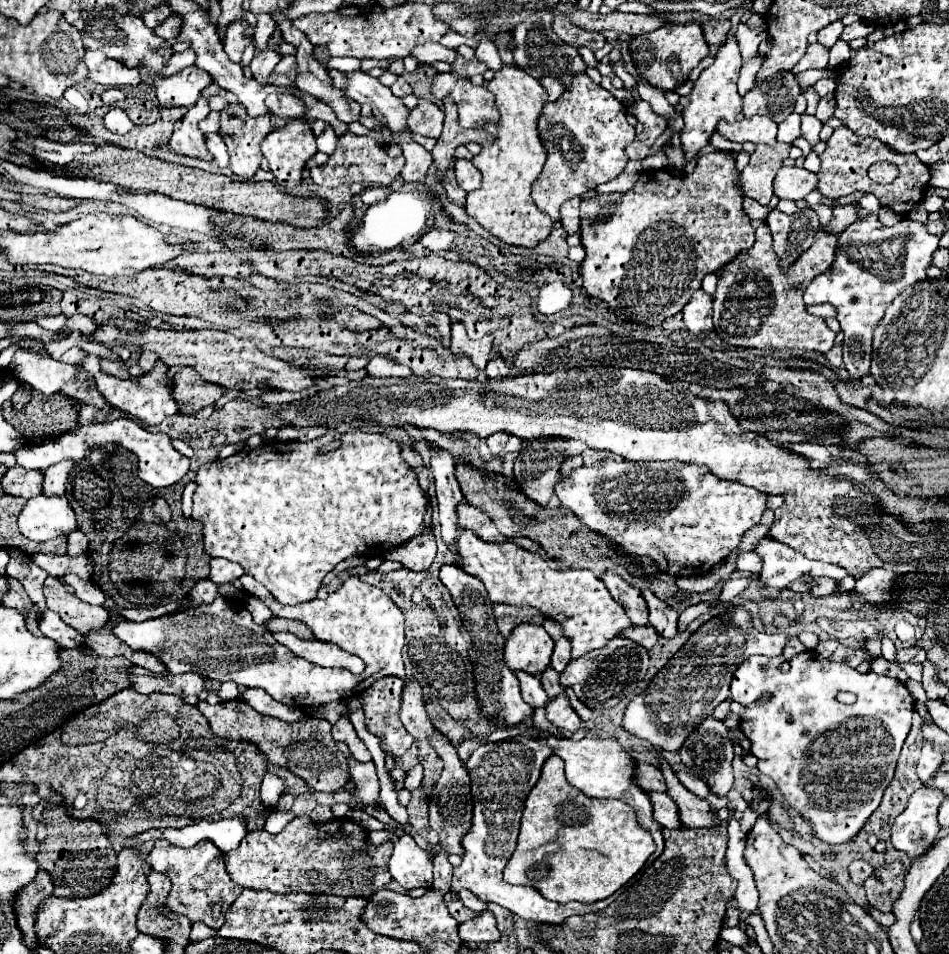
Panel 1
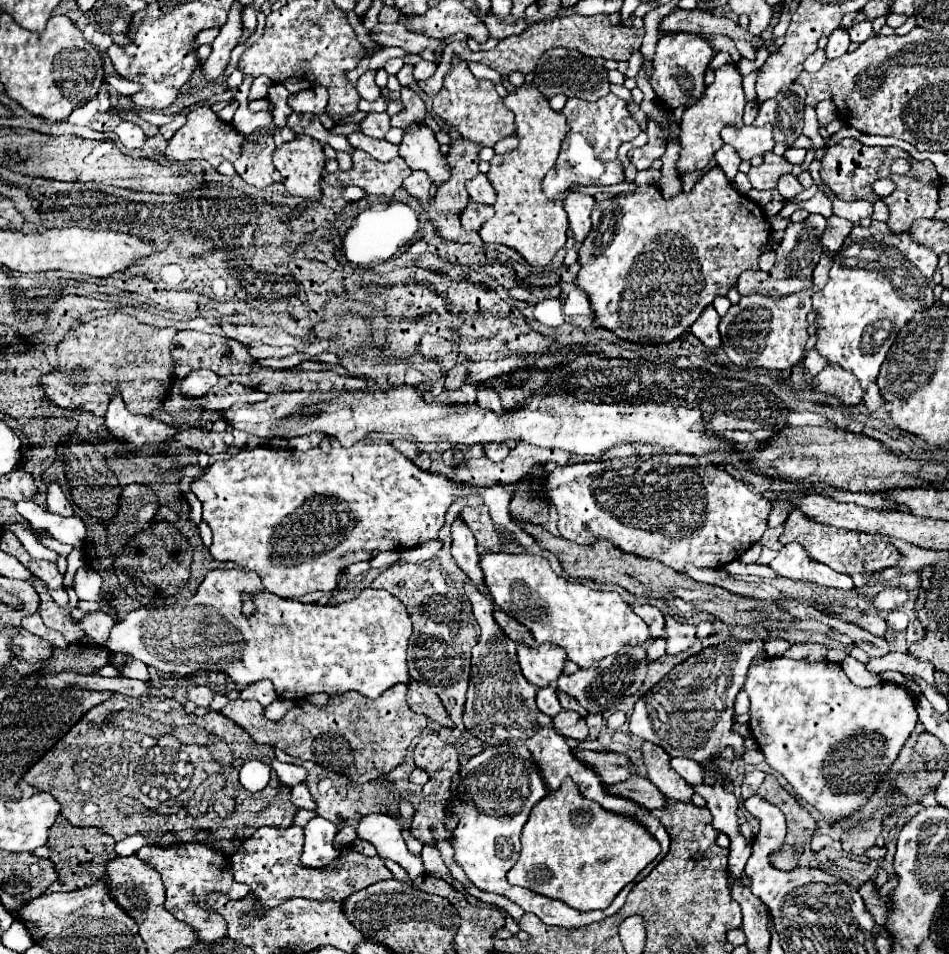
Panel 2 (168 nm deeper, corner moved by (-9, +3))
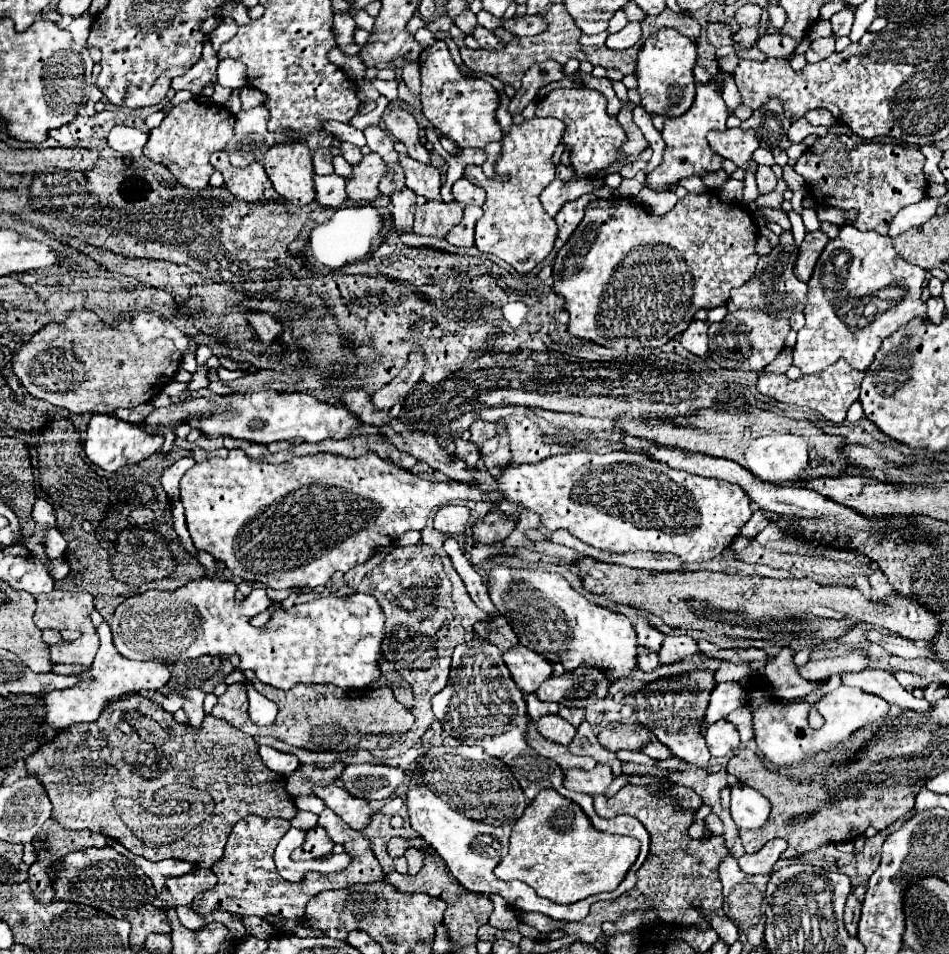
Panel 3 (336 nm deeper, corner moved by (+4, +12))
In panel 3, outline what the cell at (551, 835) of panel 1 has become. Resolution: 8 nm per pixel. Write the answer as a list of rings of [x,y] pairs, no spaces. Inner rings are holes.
[[[553,788],[541,790],[513,824],[509,852],[495,868],[501,880],[521,880],[539,896],[557,904],[573,904],[593,894],[615,890],[639,856],[641,842],[597,830],[587,814]]]

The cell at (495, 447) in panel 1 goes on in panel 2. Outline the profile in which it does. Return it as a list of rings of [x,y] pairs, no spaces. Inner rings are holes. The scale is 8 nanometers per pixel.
[[[484,443],[484,453],[488,459],[504,459],[508,451],[510,449],[504,443]]]

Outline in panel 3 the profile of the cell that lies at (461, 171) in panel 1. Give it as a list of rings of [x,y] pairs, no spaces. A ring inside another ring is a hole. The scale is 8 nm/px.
[[[459,178],[455,184],[453,184],[453,198],[459,200],[461,204],[477,204],[481,206],[485,202],[485,190],[475,186],[473,182],[469,182],[467,178]]]

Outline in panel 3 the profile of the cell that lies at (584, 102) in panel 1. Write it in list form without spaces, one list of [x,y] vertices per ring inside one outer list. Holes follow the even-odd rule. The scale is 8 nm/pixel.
[[[587,88],[553,90],[539,102],[537,116],[553,116],[553,118],[561,118],[565,122],[565,132],[563,132],[561,142],[569,148],[569,160],[577,174],[577,184],[553,182],[541,192],[543,208],[551,216],[555,216],[565,202],[575,200],[581,194],[587,194],[599,186],[599,184],[589,184],[589,180],[593,178],[593,174],[597,170],[607,168],[611,162],[615,162],[619,158],[617,150],[627,140],[627,136],[625,136],[625,130],[619,124],[617,116],[607,114],[607,98],[597,90],[587,90]]]

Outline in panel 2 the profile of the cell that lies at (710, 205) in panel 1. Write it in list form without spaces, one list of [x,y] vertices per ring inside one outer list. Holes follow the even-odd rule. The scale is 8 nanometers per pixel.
[[[712,167],[696,185],[690,193],[680,193],[672,199],[664,199],[662,193],[654,187],[654,185],[644,185],[640,187],[638,193],[622,193],[622,195],[616,195],[614,199],[608,199],[608,201],[602,201],[602,203],[596,203],[594,211],[592,211],[592,229],[588,233],[588,237],[584,239],[580,251],[578,251],[578,263],[580,263],[580,271],[576,275],[576,285],[588,295],[590,299],[590,307],[592,307],[592,313],[594,313],[594,327],[602,327],[602,329],[608,329],[612,333],[618,335],[618,339],[624,339],[624,341],[632,341],[632,343],[640,343],[640,345],[652,345],[652,343],[670,343],[670,341],[676,341],[678,337],[682,337],[690,327],[692,323],[700,317],[700,313],[704,311],[704,307],[712,305],[714,297],[718,295],[728,295],[730,287],[736,285],[738,277],[742,271],[746,269],[760,269],[758,267],[758,257],[762,255],[762,245],[768,243],[768,235],[770,235],[772,227],[762,211],[760,205],[756,205],[754,201],[750,201],[748,197],[744,197],[742,193],[734,191],[730,187],[730,181],[728,177],[724,175],[724,171],[720,167]]]

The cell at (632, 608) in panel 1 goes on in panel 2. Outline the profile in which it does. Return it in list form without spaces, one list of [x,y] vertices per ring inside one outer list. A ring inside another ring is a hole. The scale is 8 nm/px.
[[[634,605],[632,609],[634,609],[634,613],[636,613],[638,617],[642,617],[642,621],[648,625],[652,639],[658,639],[658,637],[666,639],[664,615],[660,613],[658,607],[652,607],[652,605]]]

